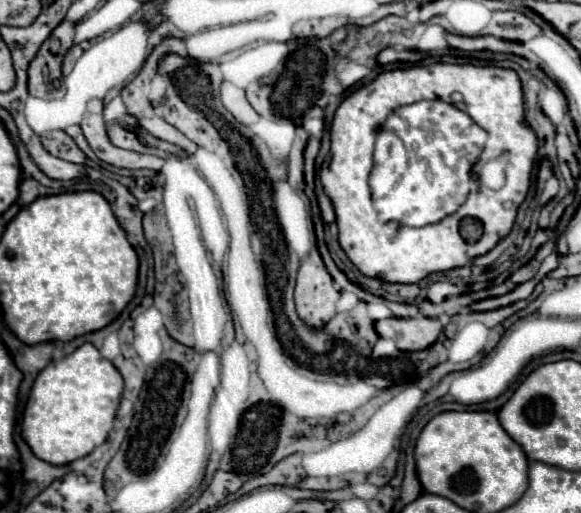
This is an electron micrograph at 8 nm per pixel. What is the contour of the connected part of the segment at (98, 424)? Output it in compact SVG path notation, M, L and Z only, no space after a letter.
M87 342L73 354L49 362L39 372L23 412L21 436L31 446L33 454L49 464L69 464L83 458L107 440L121 392L121 372Z

